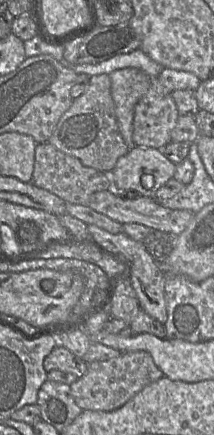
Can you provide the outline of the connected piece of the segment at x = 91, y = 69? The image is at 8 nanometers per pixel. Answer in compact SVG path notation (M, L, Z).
M141 49L134 50L127 54L120 54L98 64L81 64L71 66L79 74L87 74L90 77L100 74L109 75L115 70L122 68L137 68L151 78L156 78L164 67L152 60Z

